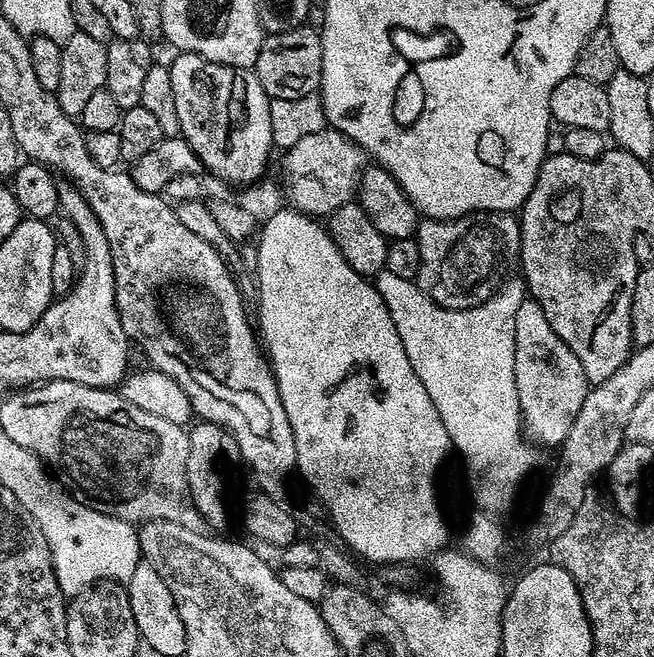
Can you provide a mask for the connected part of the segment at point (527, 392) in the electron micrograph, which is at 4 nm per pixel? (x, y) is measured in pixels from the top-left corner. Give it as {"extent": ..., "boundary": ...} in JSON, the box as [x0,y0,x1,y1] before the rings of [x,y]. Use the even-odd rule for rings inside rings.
{"extent":[514,298,590,445],"boundary":[[[526,298],[518,306],[514,338],[516,382],[523,419],[542,443],[563,445],[565,436],[578,418],[578,410],[582,410],[582,402],[588,397],[590,383],[583,372],[582,362],[572,353],[572,347],[560,333],[554,330],[542,306],[534,299]]]}

